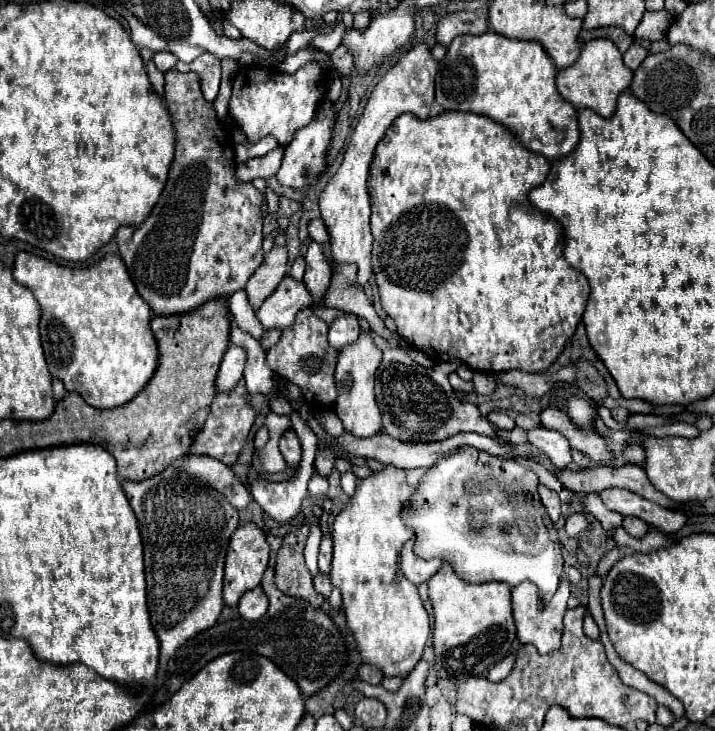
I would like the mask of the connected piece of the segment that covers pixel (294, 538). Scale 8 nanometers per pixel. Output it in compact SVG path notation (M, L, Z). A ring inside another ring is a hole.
M296 526L284 536L284 544L276 558L276 586L288 594L302 598L314 608L324 604L324 596L312 586L312 574L304 564L304 544L308 538L308 526Z

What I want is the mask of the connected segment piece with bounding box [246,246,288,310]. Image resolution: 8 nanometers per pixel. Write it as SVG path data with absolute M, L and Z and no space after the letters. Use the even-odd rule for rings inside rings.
M274 246L264 256L264 262L260 264L260 268L254 272L254 276L246 284L246 292L254 310L258 310L264 304L264 300L278 288L286 272L288 272L288 248Z

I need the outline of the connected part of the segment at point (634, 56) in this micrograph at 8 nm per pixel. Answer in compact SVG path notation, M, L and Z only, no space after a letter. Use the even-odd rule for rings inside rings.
M632 42L632 46L626 50L626 54L624 54L624 64L630 68L630 70L636 70L640 64L642 64L642 60L646 58L646 54L648 54L648 50L642 46L642 44L638 44L638 42Z

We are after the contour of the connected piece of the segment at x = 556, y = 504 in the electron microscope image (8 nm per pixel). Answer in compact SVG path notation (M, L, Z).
M538 486L538 494L540 494L542 504L546 506L550 518L556 522L560 518L560 498L558 498L558 494L552 492L552 490L548 490L546 486Z

